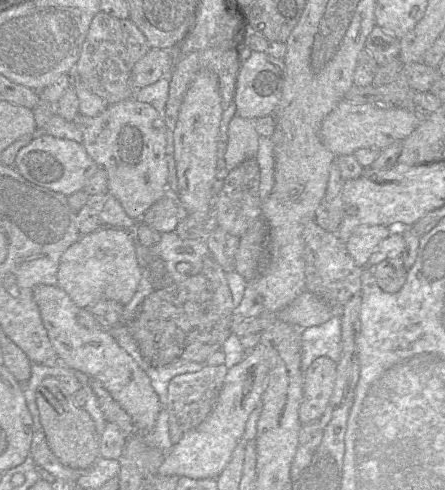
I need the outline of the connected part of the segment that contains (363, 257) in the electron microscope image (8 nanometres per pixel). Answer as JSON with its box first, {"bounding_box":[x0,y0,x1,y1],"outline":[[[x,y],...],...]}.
{"bounding_box":[345,225,391,267],"outline":[[[360,225],[345,243],[349,255],[359,267],[368,267],[368,260],[377,245],[391,234],[383,225]]]}

